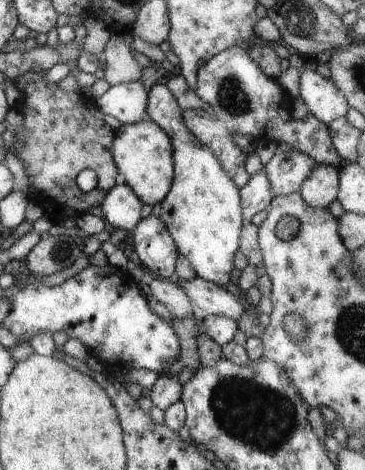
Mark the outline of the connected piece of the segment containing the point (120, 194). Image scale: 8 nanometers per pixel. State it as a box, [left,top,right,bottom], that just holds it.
[99,184,144,230]

